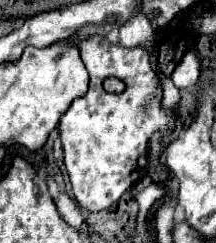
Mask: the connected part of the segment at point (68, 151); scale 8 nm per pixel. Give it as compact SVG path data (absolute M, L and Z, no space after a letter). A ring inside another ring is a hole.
M103 36L83 38L83 40L75 40L71 44L75 44L79 48L81 60L87 66L89 90L83 98L73 100L69 110L61 116L57 130L59 130L63 152L65 152L63 162L65 162L69 178L71 178L73 194L75 194L79 206L87 212L99 212L99 210L105 210L111 204L115 204L123 192L127 192L133 184L137 184L147 174L149 138L155 132L165 132L165 130L175 128L179 104L175 104L173 108L163 108L163 104L161 104L163 90L161 90L157 74L149 66L149 54L145 52L145 48L123 48L117 44L111 44ZM109 76L115 76L125 82L123 94L109 94L103 90L103 80Z

